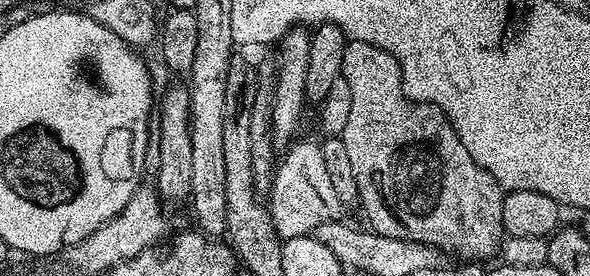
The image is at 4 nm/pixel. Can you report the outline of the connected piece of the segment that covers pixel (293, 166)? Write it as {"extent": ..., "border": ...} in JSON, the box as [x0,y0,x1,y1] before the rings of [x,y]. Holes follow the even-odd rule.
{"extent":[267,139,342,239],"border":[[[298,139],[289,145],[285,156],[280,157],[273,173],[273,188],[267,193],[267,207],[273,224],[282,239],[289,239],[293,236],[303,236],[324,220],[335,220],[340,217],[342,206],[335,196],[335,191],[328,179],[326,163],[323,162],[323,150],[321,144],[312,144],[309,140]],[[299,215],[305,219],[300,222],[295,216]]]}

